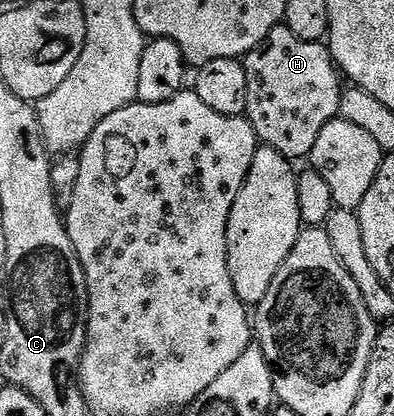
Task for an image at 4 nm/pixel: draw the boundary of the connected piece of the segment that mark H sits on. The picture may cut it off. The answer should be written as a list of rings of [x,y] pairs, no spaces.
[[[279,26],[244,57],[246,73],[248,74],[248,102],[246,103],[246,119],[251,133],[259,136],[261,143],[267,148],[284,154],[291,162],[305,161],[316,146],[316,138],[320,138],[320,130],[329,120],[339,115],[338,107],[342,101],[344,80],[340,69],[334,63],[330,49],[325,43],[317,40],[296,38],[292,30]]]

